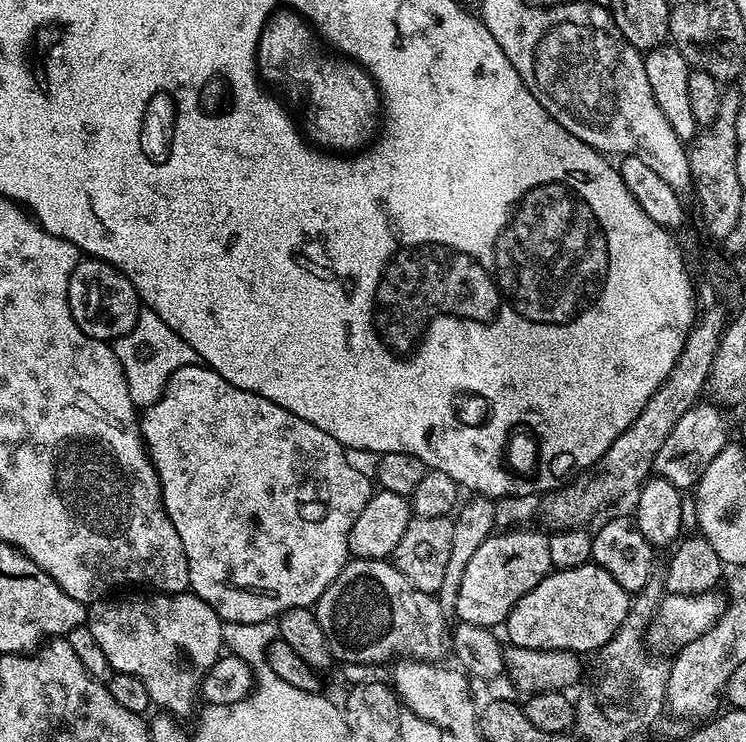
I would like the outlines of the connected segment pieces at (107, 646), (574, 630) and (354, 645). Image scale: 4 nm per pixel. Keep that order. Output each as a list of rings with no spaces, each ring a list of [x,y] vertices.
[[[174,592],[171,594],[148,594],[137,600],[112,600],[101,598],[88,608],[86,627],[90,634],[102,646],[113,672],[130,674],[146,686],[152,704],[175,718],[183,718],[192,712],[200,696],[200,687],[214,662],[222,655],[224,643],[224,624],[220,615],[206,602],[202,602],[196,593]]]
[[[587,563],[578,566],[577,568],[562,568],[553,570],[548,573],[547,578],[542,582],[538,582],[538,586],[534,586],[534,590],[530,590],[519,602],[514,606],[514,610],[508,616],[506,621],[506,629],[508,628],[508,636],[513,645],[517,648],[533,648],[534,650],[546,650],[547,652],[570,652],[573,654],[585,654],[584,652],[592,652],[603,649],[604,643],[609,640],[615,632],[620,629],[622,622],[628,616],[630,607],[629,593],[622,590],[622,586],[618,586],[618,582],[614,582],[614,578],[610,578],[610,574],[606,574],[606,570],[602,570],[594,563]]]
[[[349,559],[344,568],[326,586],[324,593],[316,599],[314,611],[322,634],[330,646],[337,661],[345,660],[348,664],[384,664],[391,656],[422,660],[425,662],[443,661],[446,656],[446,619],[439,610],[435,595],[427,592],[415,592],[412,584],[397,570],[396,565],[388,560]]]

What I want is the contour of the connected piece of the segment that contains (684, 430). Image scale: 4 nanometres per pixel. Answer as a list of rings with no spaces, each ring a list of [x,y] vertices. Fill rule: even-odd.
[[[697,402],[690,410],[686,410],[686,414],[682,414],[682,418],[678,418],[678,422],[674,426],[674,430],[670,430],[670,438],[666,438],[666,442],[662,446],[662,450],[658,450],[656,455],[655,471],[659,473],[665,480],[669,480],[674,487],[681,490],[695,489],[706,468],[710,466],[710,462],[714,461],[720,451],[730,443],[728,437],[728,424],[720,417],[721,409],[714,408],[705,402]]]

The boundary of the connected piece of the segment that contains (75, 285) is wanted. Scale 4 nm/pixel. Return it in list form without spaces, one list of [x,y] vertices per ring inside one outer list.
[[[95,258],[77,260],[70,274],[68,301],[70,314],[81,330],[90,338],[105,342],[114,342],[130,334],[142,307],[142,301],[131,282],[114,265]]]

